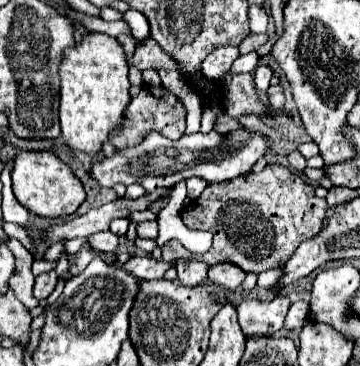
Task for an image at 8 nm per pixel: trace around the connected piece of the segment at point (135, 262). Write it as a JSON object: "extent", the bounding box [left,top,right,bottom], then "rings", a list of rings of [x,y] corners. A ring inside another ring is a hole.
{"extent":[122,256,172,280],"rings":[[[132,256],[126,264],[122,264],[122,270],[134,274],[136,278],[144,278],[144,280],[160,280],[164,278],[164,272],[168,268],[172,268],[172,264],[164,260],[154,260],[148,256]]]}

